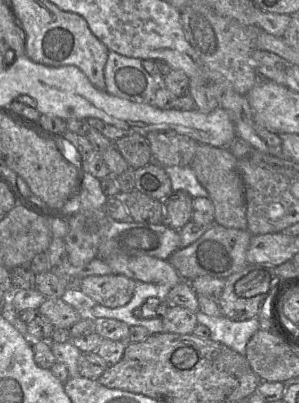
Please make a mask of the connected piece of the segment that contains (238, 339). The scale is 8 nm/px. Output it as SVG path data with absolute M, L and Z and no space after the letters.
M197 311L196 319L198 324L209 328L209 339L222 343L241 355L245 355L248 341L260 329L257 317L234 321L224 316L213 317Z

